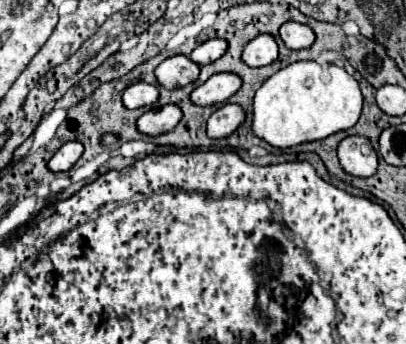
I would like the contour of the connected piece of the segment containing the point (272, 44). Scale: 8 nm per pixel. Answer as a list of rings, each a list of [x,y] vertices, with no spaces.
[[[258,35],[256,39],[252,39],[242,53],[242,61],[248,67],[264,67],[274,63],[276,59],[278,59],[278,45],[274,37],[268,35]]]

